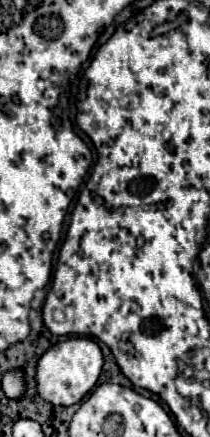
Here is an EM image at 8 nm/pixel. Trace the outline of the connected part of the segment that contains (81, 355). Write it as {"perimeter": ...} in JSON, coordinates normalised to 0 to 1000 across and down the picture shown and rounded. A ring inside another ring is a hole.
{"perimeter":[[[352,769],[305,783],[276,783],[181,824],[181,842],[171,842],[181,902],[257,929],[371,924],[457,883],[486,838],[495,838],[495,810],[448,778]]]}

